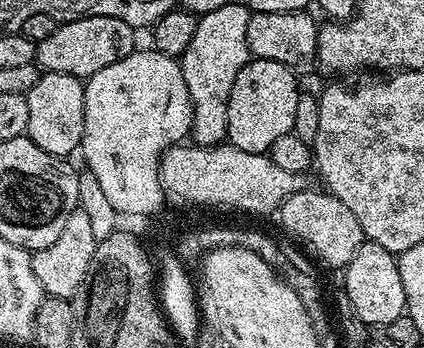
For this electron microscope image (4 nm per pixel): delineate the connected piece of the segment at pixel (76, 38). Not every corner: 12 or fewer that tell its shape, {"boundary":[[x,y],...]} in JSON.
{"boundary":[[110,16],[58,23],[37,44],[46,72],[88,78],[135,51]]}

